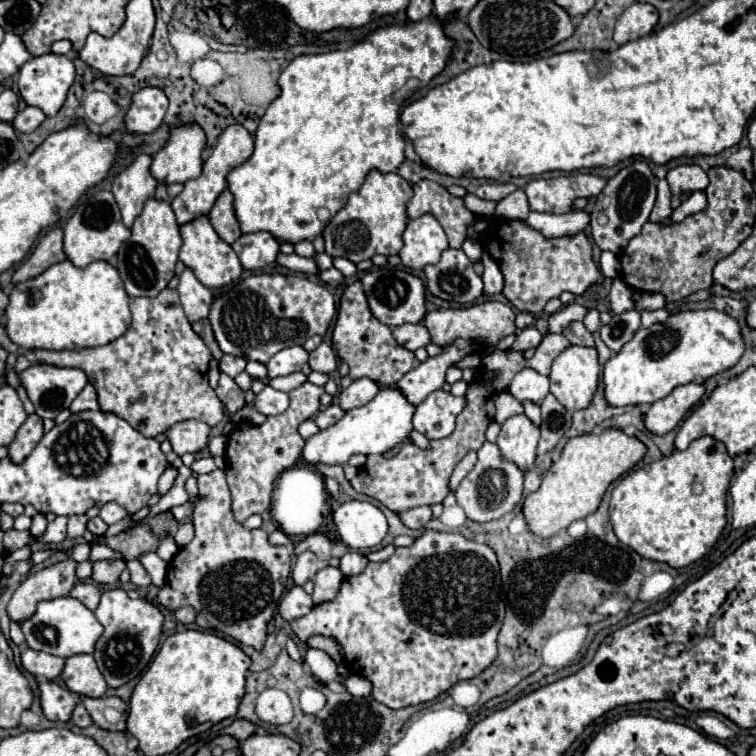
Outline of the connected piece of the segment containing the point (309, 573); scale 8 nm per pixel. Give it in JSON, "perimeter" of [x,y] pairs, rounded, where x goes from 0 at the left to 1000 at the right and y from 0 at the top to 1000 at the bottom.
{"perimeter":[[[403,729],[403,731],[393,734],[390,750],[388,750],[388,769],[390,769],[390,774],[403,774],[406,769],[411,769],[417,763],[419,755],[422,755],[419,737],[411,729]]]}

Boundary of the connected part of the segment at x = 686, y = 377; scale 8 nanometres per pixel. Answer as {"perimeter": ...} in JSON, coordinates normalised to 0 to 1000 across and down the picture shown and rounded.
{"perimeter":[[[948,409],[898,411],[885,417],[880,427],[845,435],[840,446],[803,478],[798,485],[800,525],[806,536],[848,536],[866,533],[885,522],[896,509],[933,501],[967,488],[985,464],[980,446],[980,427]]]}

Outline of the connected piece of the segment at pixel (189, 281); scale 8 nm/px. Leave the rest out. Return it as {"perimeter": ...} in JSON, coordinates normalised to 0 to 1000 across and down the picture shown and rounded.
{"perimeter":[[[245,356],[237,366],[237,380],[234,380],[237,390],[239,390],[239,403],[245,409],[245,417],[253,427],[266,425],[276,417],[279,409],[279,398],[282,398],[282,388],[279,382],[274,382],[258,364],[253,356]]]}

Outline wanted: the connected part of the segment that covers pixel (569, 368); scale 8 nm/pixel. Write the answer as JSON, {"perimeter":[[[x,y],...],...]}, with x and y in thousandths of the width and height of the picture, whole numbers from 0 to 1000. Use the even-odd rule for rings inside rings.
{"perimeter":[[[755,456],[729,483],[729,520],[750,544],[776,541],[790,517],[792,493],[790,464]]]}

